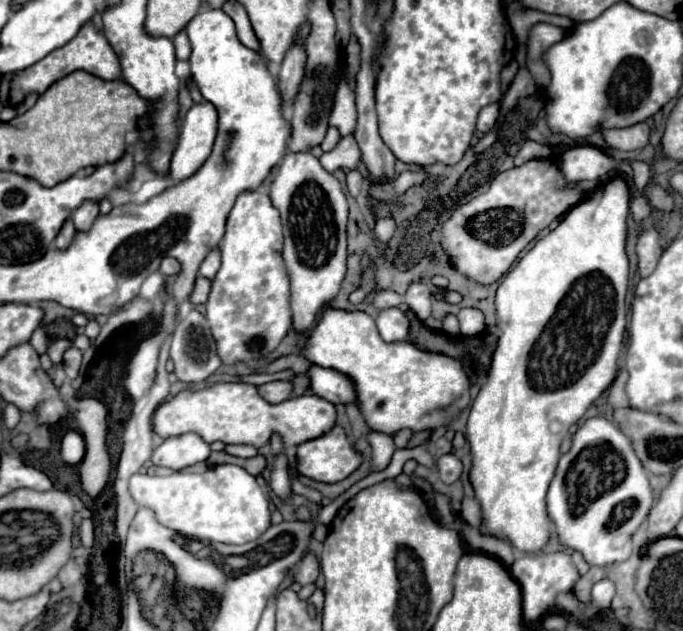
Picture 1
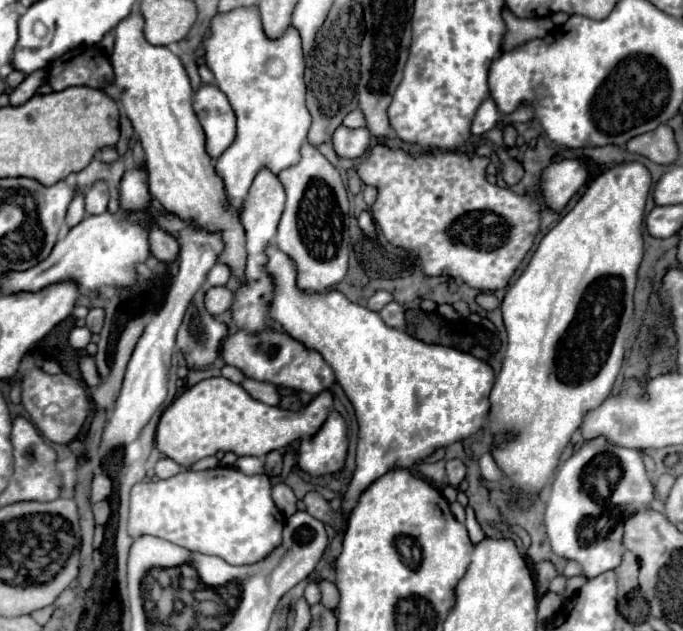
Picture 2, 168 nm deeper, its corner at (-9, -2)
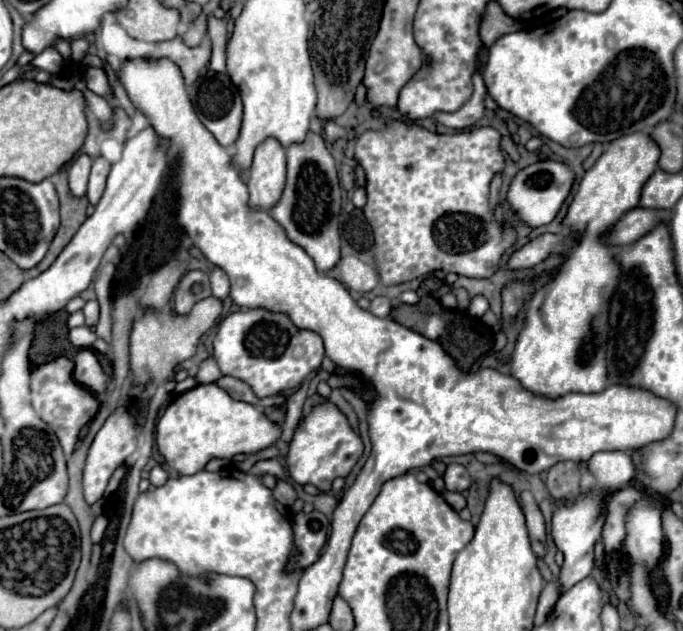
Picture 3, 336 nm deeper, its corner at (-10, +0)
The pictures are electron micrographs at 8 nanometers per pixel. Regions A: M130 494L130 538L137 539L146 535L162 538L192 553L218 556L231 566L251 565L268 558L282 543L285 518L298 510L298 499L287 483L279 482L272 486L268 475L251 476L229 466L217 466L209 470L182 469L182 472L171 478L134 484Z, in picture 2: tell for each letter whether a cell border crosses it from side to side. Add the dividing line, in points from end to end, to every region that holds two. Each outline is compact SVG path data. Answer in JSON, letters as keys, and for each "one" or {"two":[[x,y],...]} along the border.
{"A":{"two":[[272,486],[270,492],[272,501],[285,517]]}}

